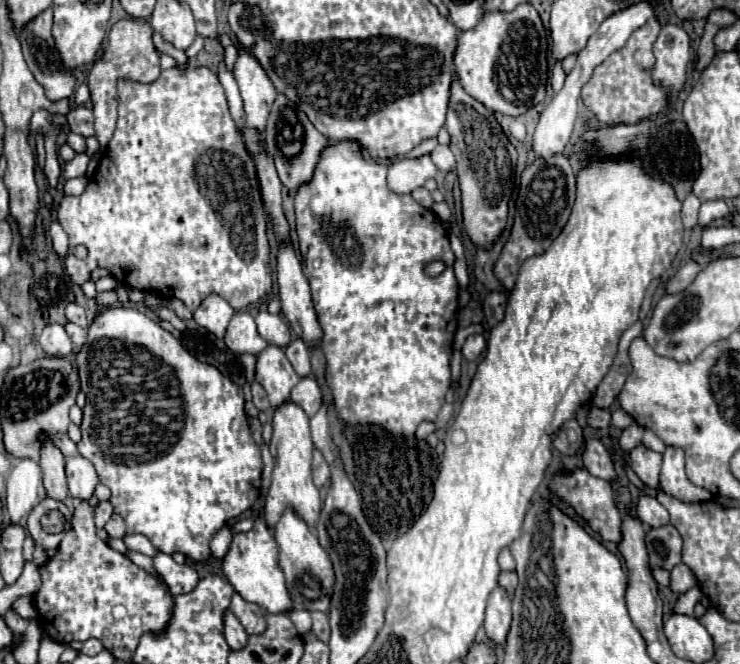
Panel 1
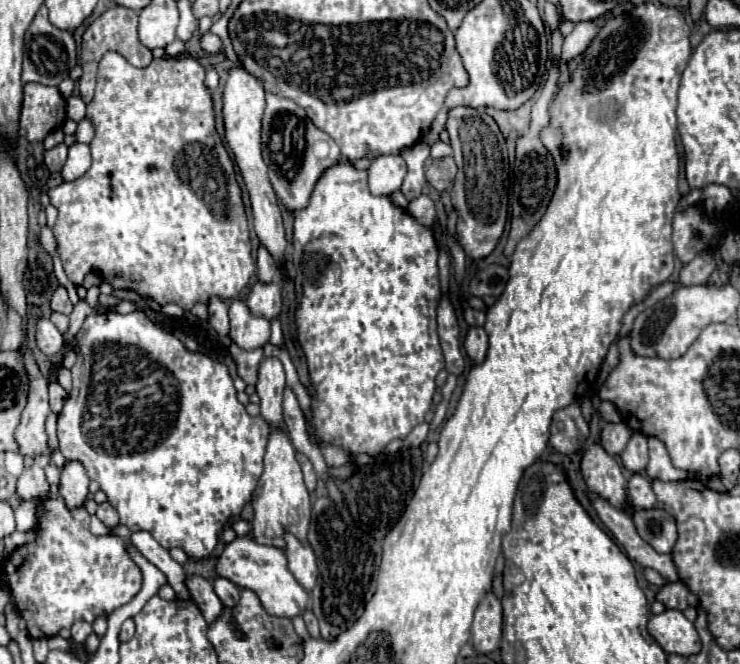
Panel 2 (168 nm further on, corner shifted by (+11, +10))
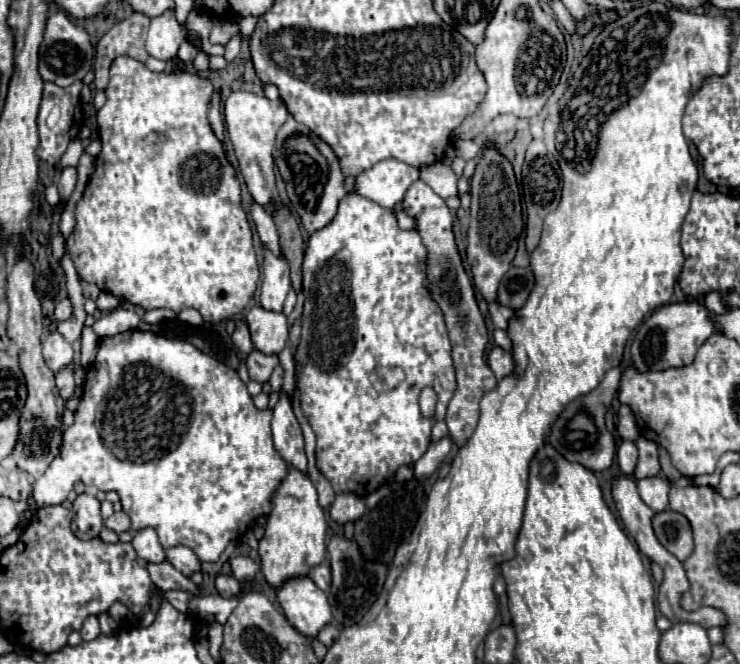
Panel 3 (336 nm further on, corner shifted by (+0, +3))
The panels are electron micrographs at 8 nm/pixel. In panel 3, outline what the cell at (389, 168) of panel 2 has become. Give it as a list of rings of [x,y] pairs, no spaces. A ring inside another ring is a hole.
[[[381,160],[379,164],[357,176],[353,192],[377,202],[383,208],[393,208],[397,202],[403,200],[407,188],[417,178],[417,168],[399,160]]]

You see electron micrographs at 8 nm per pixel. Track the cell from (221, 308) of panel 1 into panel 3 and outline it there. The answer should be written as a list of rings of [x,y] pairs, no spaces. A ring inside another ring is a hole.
[[[237,320],[235,322],[235,332],[233,332],[233,344],[239,348],[241,354],[249,354],[255,350],[251,336],[247,332],[247,322],[245,320]]]

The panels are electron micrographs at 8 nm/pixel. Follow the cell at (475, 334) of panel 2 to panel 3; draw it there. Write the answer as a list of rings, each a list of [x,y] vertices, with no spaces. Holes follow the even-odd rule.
[[[495,346],[491,352],[489,352],[489,366],[491,370],[495,372],[497,380],[503,380],[505,376],[513,374],[515,372],[515,360],[513,360],[513,354]]]

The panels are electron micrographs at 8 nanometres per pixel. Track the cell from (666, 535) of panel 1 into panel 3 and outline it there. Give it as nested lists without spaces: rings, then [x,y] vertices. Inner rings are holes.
[[[671,510],[657,512],[653,516],[653,530],[659,542],[679,560],[685,560],[693,552],[691,526],[683,514],[671,512]]]

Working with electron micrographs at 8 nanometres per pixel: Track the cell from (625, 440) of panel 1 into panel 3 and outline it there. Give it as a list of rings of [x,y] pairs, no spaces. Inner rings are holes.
[[[623,440],[617,448],[617,462],[619,462],[619,468],[623,474],[631,476],[633,470],[635,470],[635,464],[637,464],[637,446],[635,442],[627,442]]]

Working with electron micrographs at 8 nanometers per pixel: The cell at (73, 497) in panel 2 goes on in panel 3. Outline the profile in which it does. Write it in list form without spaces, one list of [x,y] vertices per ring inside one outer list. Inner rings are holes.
[[[79,494],[73,502],[73,534],[79,540],[97,538],[103,528],[101,504],[91,494]]]

